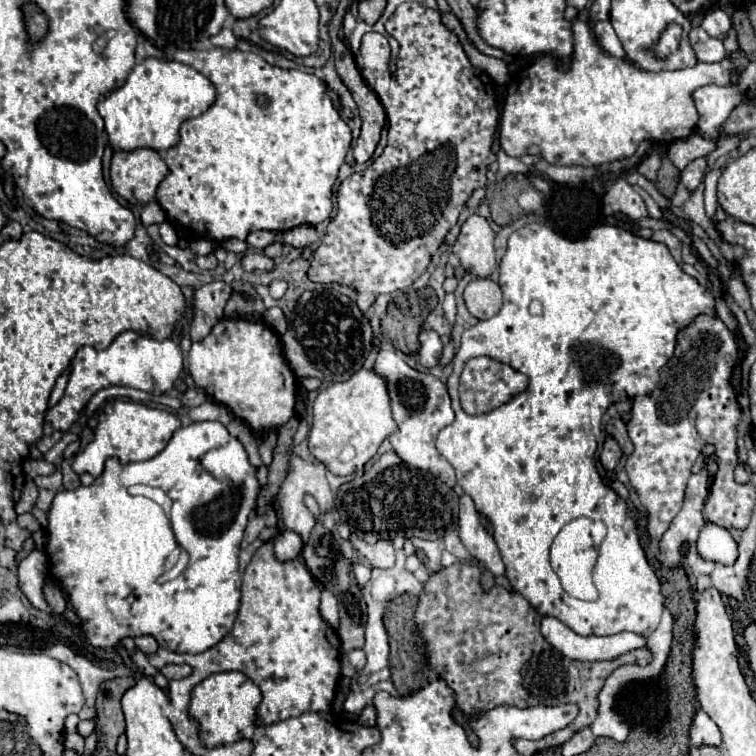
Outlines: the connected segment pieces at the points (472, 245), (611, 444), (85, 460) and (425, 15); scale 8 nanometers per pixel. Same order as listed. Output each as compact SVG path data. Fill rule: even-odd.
M472 214L460 228L460 234L452 246L464 270L474 276L490 276L496 268L494 258L494 232L484 216Z
M606 438L604 448L600 452L600 464L604 466L604 470L614 470L620 456L622 456L622 450L620 450L618 442L614 438Z
M108 400L100 408L94 440L80 454L74 456L72 468L74 468L76 474L88 472L94 478L98 478L104 470L104 462L110 456L118 456L120 460L123 460L123 464L150 460L158 452L164 450L164 446L168 444L168 440L170 440L170 436L174 434L176 428L180 428L180 420L174 414L166 412L166 410L148 408L140 402Z
M404 2L386 22L386 32L400 42L396 72L394 76L386 76L382 86L372 88L388 116L388 146L370 168L348 176L340 184L338 214L330 220L308 270L312 282L338 282L356 288L356 302L362 312L372 306L378 294L390 294L412 286L430 264L432 254L438 252L446 232L456 224L472 190L486 186L488 164L496 160L490 146L500 118L492 80L486 74L478 74L472 66L458 36L444 26L440 10L418 2ZM416 160L422 160L420 166L410 166Z

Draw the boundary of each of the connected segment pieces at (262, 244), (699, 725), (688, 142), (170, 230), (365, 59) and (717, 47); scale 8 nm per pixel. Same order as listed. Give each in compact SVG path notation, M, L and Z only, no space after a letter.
M266 230L250 232L250 236L246 238L248 246L252 246L252 248L258 248L258 250L266 248L268 244L272 244L272 242L276 242L276 240L280 240L280 234L278 234L278 232L266 232Z
M702 710L694 714L692 728L690 728L690 744L692 746L700 746L700 744L718 746L720 744L720 730L716 722Z
M692 134L684 140L676 140L668 148L668 158L678 170L684 170L694 158L708 156L714 148L716 148L716 140L704 140L698 134Z
M168 220L164 221L159 226L159 233L164 243L173 246L178 242L178 236L175 229Z
M368 32L362 38L360 56L356 58L356 64L370 64L374 72L382 72L382 68L390 68L390 46L388 38L378 32Z
M702 28L690 30L690 46L694 48L700 62L720 62L726 56L722 40L708 36Z

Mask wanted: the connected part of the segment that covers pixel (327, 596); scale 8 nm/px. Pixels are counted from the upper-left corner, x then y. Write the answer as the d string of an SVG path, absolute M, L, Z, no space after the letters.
M326 588L322 590L320 612L322 612L322 618L324 618L332 628L338 626L338 600L336 600L336 596L334 596L330 590L326 590Z

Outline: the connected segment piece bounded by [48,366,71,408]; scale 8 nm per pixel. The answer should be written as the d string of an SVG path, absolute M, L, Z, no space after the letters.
M69 366L56 380L56 384L51 392L50 399L49 399L49 408L56 405L59 400L62 398L67 382L68 376L70 375L71 366Z

